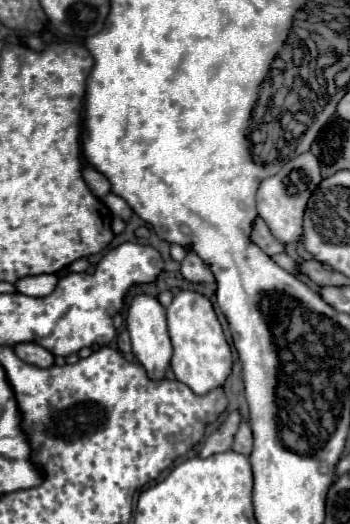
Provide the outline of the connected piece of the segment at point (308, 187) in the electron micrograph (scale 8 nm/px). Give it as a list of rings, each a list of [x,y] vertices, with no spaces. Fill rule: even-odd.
[[[305,152],[297,158],[293,158],[291,162],[285,164],[285,168],[281,168],[281,172],[277,172],[275,176],[261,182],[261,186],[257,190],[257,212],[265,220],[265,224],[273,232],[273,236],[277,240],[281,240],[283,244],[291,244],[301,238],[303,212],[305,212],[311,192],[317,188],[319,182],[321,182],[319,162],[311,152]]]

